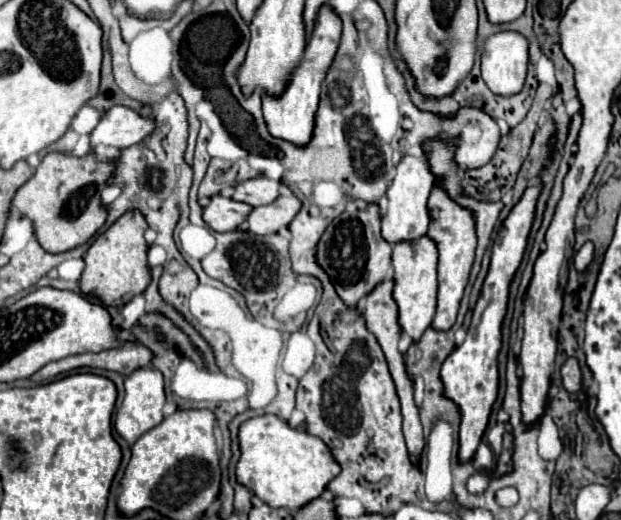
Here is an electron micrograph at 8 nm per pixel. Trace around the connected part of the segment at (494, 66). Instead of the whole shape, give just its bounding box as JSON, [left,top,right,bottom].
[482,31,528,97]

